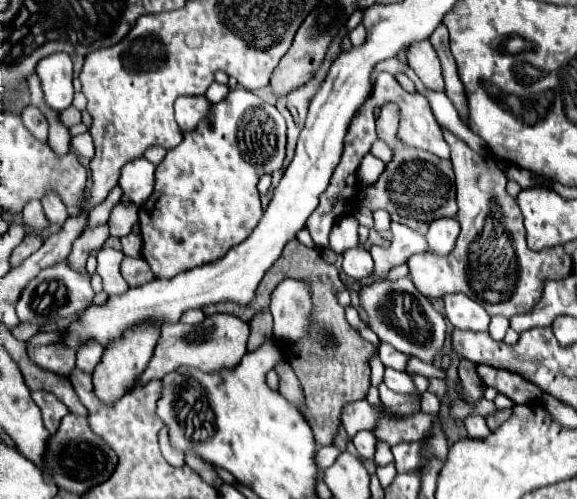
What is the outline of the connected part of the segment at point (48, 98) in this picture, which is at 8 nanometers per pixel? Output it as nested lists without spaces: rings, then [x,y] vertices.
[[[57,52],[53,56],[45,56],[41,64],[37,64],[37,74],[41,78],[41,88],[45,94],[45,102],[55,110],[65,110],[73,102],[73,62],[67,52]]]

